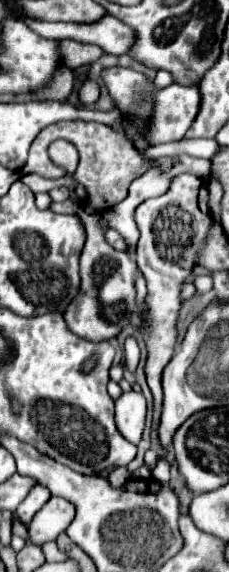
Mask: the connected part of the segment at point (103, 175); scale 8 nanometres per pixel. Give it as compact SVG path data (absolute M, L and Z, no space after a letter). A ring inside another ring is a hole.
M58 122L44 128L36 140L30 146L26 166L22 168L22 174L38 174L50 180L58 180L66 176L66 170L58 168L50 158L48 158L48 144L56 138L68 140L79 151L79 163L74 172L74 180L86 188L86 204L92 206L96 212L104 212L106 208L112 208L114 204L122 202L128 196L128 186L132 180L140 178L144 172L150 168L160 168L162 172L168 172L172 168L172 158L148 158L144 150L136 148L124 130L107 126L98 122Z

